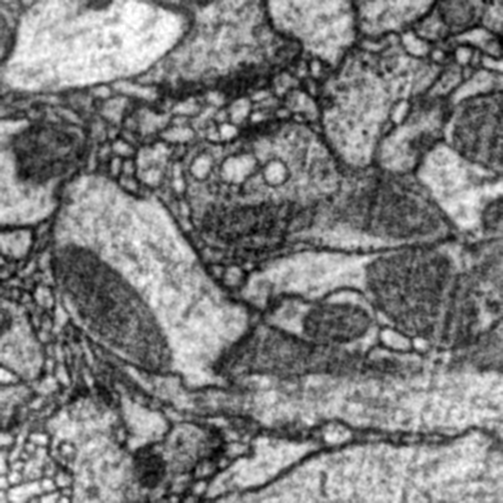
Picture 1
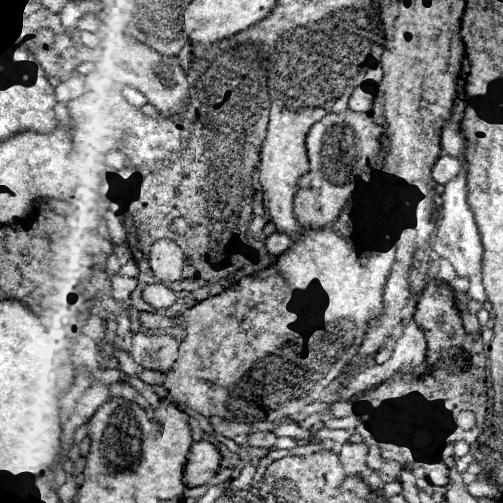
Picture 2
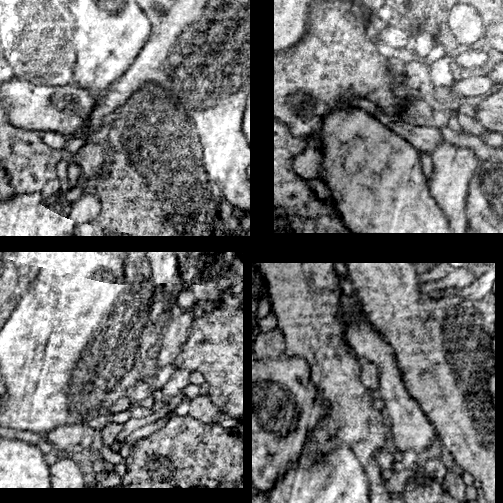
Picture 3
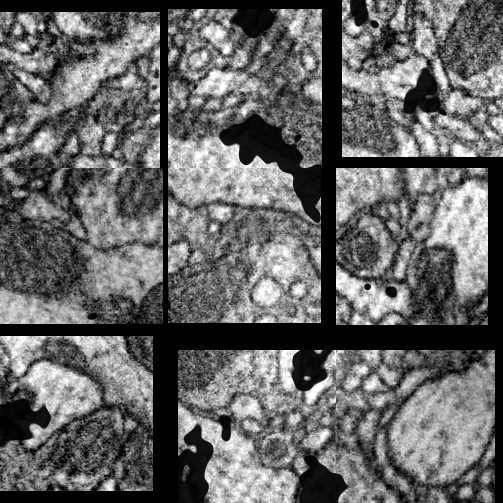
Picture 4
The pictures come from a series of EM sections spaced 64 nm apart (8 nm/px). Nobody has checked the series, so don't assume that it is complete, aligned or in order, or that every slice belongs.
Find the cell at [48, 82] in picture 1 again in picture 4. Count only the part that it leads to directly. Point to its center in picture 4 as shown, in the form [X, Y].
[442, 432]

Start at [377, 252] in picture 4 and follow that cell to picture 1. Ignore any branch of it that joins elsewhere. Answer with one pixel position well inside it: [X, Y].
[150, 162]

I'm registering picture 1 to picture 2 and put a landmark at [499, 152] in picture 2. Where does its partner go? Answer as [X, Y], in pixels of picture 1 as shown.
[361, 484]

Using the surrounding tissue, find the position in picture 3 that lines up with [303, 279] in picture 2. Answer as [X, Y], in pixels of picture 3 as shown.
[40, 257]

